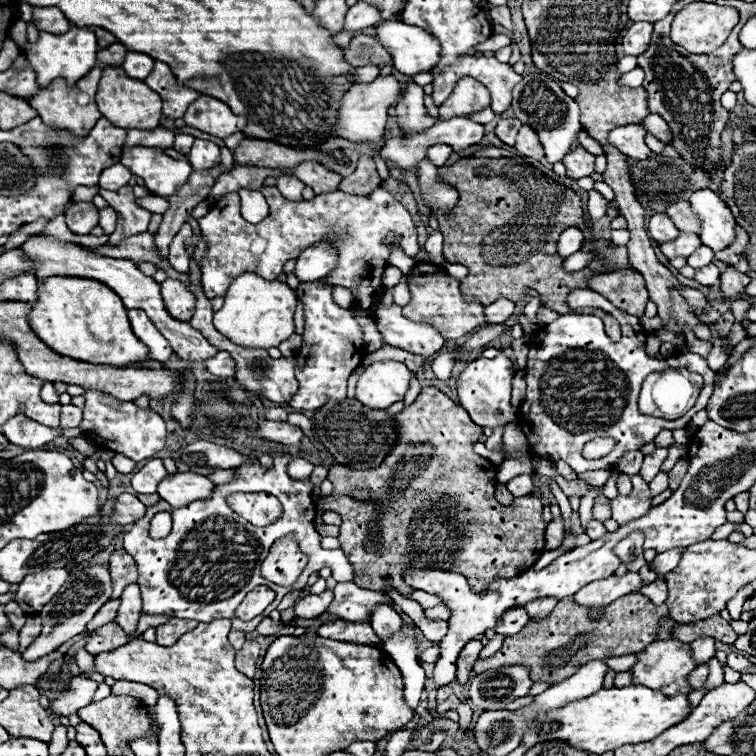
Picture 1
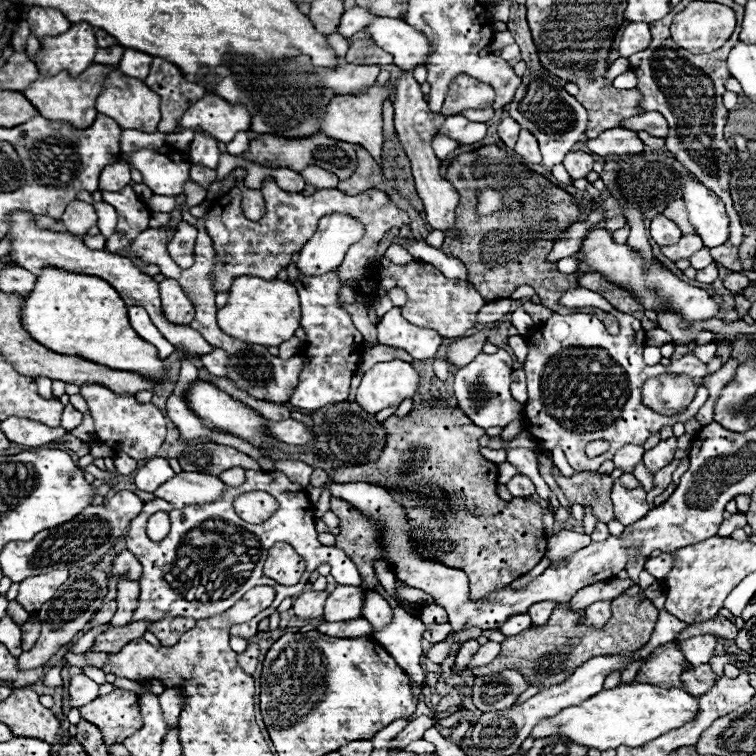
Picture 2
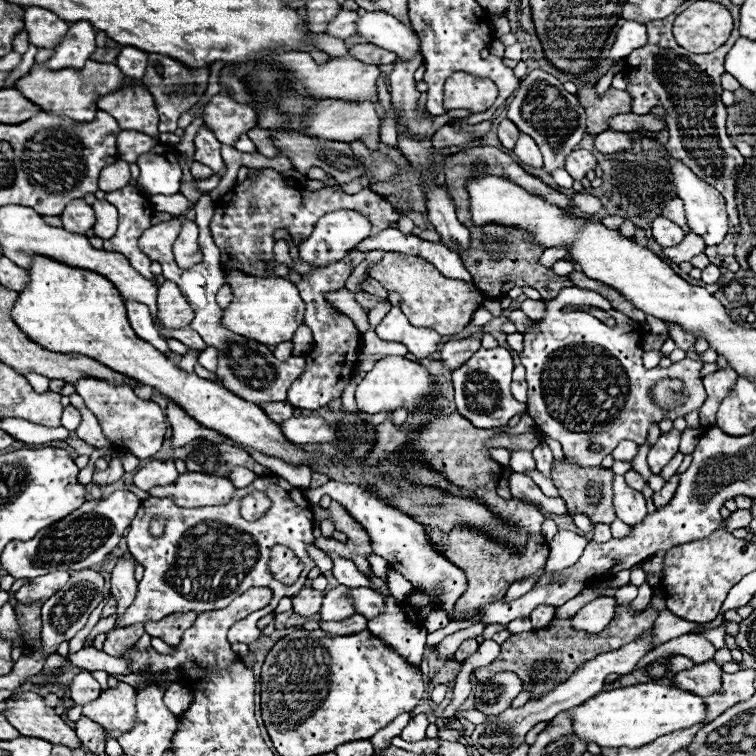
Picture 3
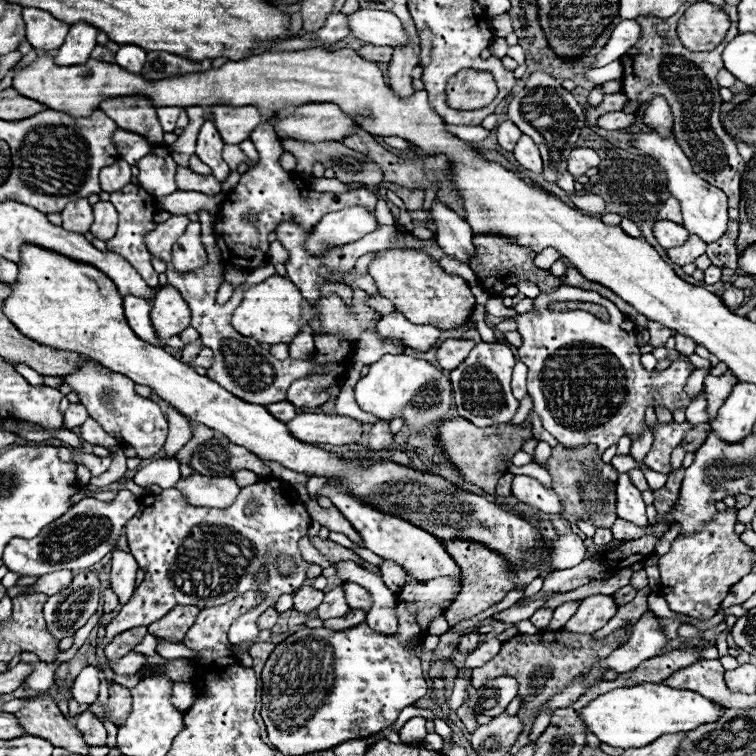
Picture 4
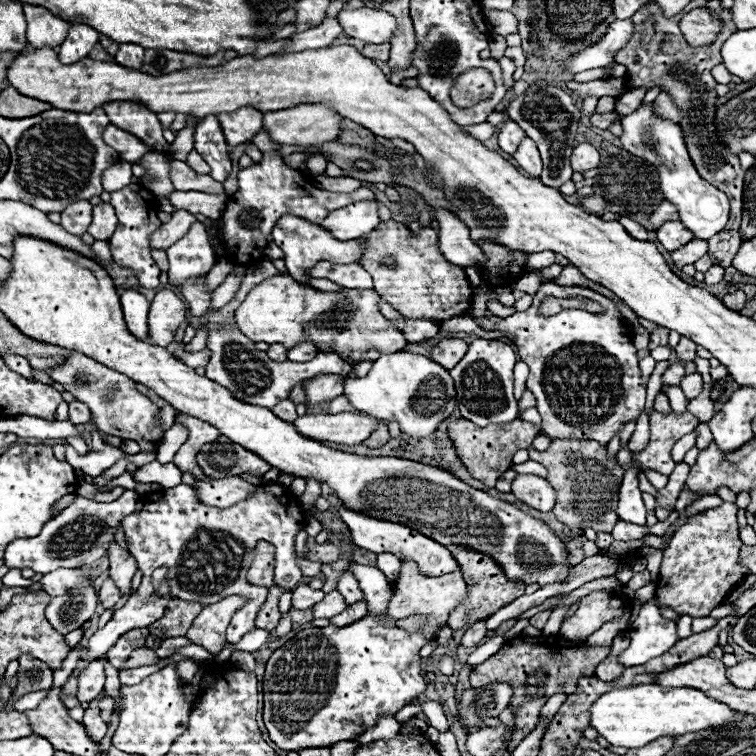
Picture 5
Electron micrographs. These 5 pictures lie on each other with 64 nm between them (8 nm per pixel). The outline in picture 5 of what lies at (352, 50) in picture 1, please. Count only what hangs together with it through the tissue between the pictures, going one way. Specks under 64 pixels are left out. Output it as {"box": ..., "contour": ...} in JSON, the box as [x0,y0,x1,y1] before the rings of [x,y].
{"box":[362,42,390,62],"contour":[[[382,42],[382,44],[366,44],[362,50],[364,56],[374,58],[374,60],[382,60],[388,62],[390,58],[390,42]]]}

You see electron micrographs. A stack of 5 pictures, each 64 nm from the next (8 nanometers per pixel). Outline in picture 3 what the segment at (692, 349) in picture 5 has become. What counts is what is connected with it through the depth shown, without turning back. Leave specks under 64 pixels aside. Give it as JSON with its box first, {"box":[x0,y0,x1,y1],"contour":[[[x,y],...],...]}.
{"box":[668,326,696,352],"contour":[[[668,326],[668,330],[670,330],[670,338],[676,342],[676,348],[682,348],[686,352],[694,348],[696,338],[692,338],[692,334],[684,334],[684,330],[680,330],[680,326]]]}

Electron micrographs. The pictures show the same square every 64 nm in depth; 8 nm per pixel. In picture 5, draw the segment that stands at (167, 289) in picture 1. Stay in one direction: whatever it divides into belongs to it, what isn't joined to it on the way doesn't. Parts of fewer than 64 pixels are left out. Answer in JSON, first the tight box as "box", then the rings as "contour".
{"box":[148,290,186,346],"contour":[[[160,290],[148,314],[148,338],[156,346],[168,346],[174,332],[186,320],[186,306],[172,290]]]}

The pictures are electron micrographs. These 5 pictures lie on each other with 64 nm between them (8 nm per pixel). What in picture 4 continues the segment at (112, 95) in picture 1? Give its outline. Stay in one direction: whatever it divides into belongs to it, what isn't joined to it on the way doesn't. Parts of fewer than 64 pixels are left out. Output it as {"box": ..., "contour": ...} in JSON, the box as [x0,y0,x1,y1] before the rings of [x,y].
{"box":[100,96,164,146],"contour":[[[144,96],[110,98],[100,104],[100,110],[104,110],[108,118],[116,122],[118,128],[148,138],[152,146],[162,144],[164,130],[156,118],[156,108],[152,106],[152,102],[148,102],[148,98]]]}

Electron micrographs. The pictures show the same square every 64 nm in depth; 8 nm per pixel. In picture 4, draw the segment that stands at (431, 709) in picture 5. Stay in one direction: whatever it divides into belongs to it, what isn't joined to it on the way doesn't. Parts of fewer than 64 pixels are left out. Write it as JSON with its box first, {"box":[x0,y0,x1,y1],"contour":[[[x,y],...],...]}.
{"box":[432,710,452,739],"contour":[[[432,710],[434,716],[434,726],[435,732],[439,734],[443,739],[451,739],[452,731],[451,728],[447,725],[446,721],[439,718],[438,715],[435,713],[435,710]]]}

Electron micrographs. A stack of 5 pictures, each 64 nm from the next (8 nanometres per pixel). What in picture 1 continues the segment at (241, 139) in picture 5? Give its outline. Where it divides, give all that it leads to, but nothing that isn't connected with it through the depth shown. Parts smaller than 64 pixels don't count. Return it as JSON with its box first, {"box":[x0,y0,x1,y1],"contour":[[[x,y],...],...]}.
{"box":[184,96,246,140],"contour":[[[200,96],[196,102],[192,102],[192,106],[188,106],[184,124],[224,140],[234,132],[244,130],[246,118],[234,114],[224,102],[212,96]]]}

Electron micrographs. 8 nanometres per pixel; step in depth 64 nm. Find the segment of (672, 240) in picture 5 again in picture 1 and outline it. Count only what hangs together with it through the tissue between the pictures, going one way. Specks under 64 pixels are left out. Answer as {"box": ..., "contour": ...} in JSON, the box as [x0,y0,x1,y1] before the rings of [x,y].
{"box":[650,214,680,244],"contour":[[[654,214],[650,218],[650,236],[658,242],[658,244],[664,244],[664,242],[672,242],[678,238],[680,230],[672,224],[672,220],[666,216],[666,214]]]}

